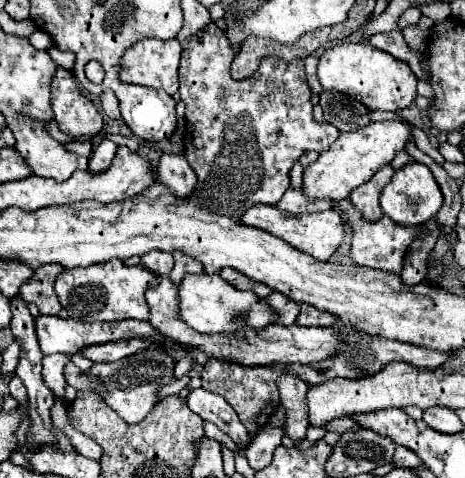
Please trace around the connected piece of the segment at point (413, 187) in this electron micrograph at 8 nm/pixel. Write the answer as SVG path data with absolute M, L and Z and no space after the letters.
M412 162L406 164L404 168L396 170L392 180L388 182L388 186L382 188L380 192L380 208L384 210L384 214L388 214L394 222L402 224L402 226L420 226L426 220L430 220L442 206L442 192L432 176L432 172L428 170L428 166Z

